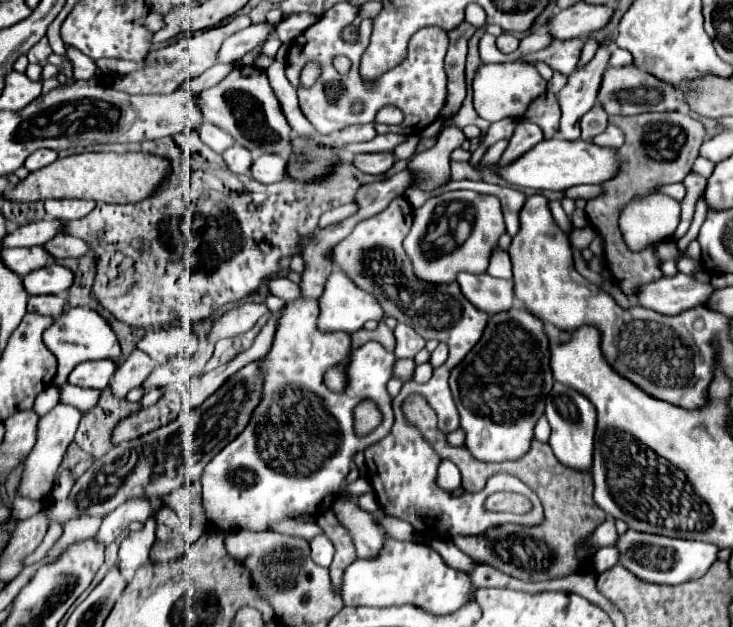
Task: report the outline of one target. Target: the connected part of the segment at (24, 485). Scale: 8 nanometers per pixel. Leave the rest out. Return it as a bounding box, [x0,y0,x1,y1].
[15,405,81,501]

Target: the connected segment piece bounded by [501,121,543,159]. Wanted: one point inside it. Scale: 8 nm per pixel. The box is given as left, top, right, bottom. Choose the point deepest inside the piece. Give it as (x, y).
(526, 135)

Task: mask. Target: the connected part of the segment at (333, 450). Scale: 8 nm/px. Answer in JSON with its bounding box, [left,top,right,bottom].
[201,299,395,533]

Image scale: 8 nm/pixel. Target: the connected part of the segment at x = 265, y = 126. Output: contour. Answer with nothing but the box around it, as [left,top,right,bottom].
[199,65,291,157]

